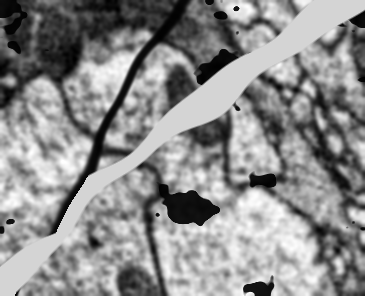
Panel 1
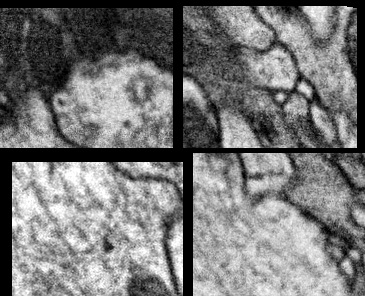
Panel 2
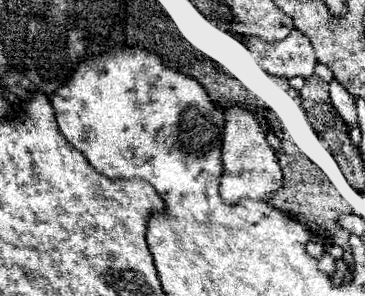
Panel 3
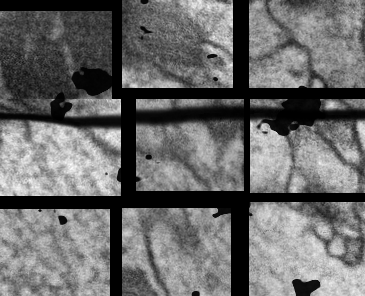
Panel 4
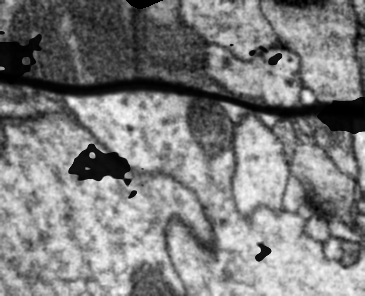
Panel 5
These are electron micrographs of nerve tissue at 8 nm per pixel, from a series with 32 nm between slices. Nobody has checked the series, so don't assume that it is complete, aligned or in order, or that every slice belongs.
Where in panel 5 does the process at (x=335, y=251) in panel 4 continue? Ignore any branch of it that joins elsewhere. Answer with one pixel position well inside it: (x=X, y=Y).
(x=333, y=248)

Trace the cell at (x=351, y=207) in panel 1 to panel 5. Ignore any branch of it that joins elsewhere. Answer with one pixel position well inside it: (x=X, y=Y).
(x=364, y=223)

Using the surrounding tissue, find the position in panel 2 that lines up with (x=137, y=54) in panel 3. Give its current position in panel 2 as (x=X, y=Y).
(x=131, y=60)

